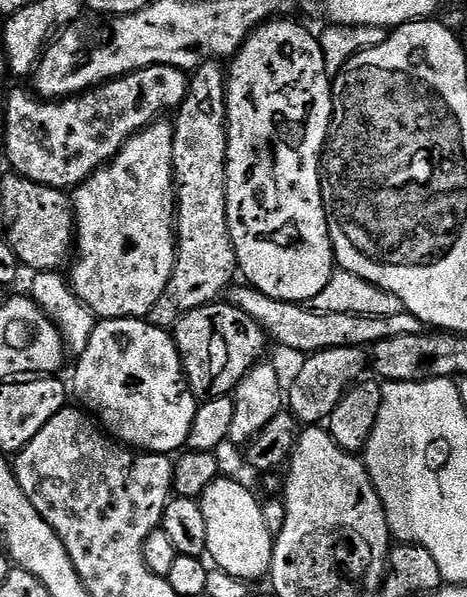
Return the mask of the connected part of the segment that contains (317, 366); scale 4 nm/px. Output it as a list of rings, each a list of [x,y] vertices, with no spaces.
[[[335,347],[324,349],[318,353],[310,353],[304,358],[301,370],[293,377],[293,382],[287,385],[287,409],[305,427],[317,427],[328,422],[331,411],[335,411],[337,404],[352,385],[362,380],[364,369],[367,369],[367,353],[361,347]]]

